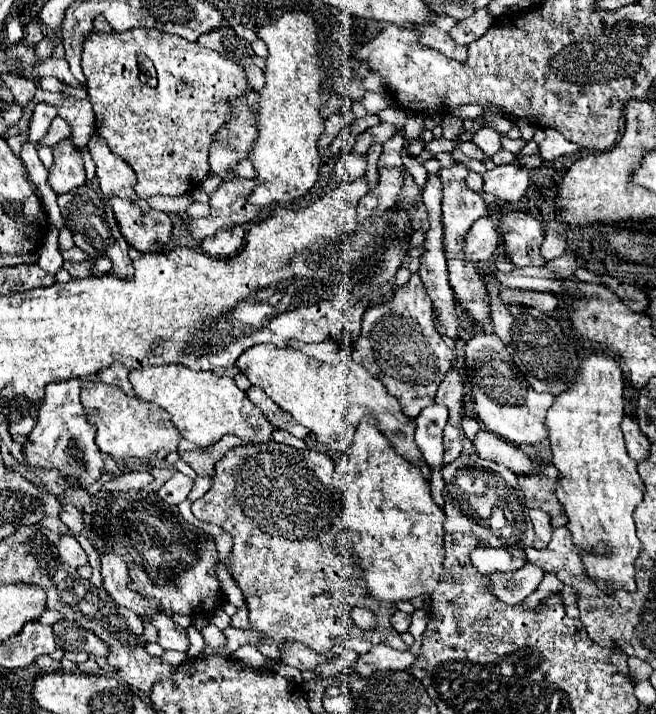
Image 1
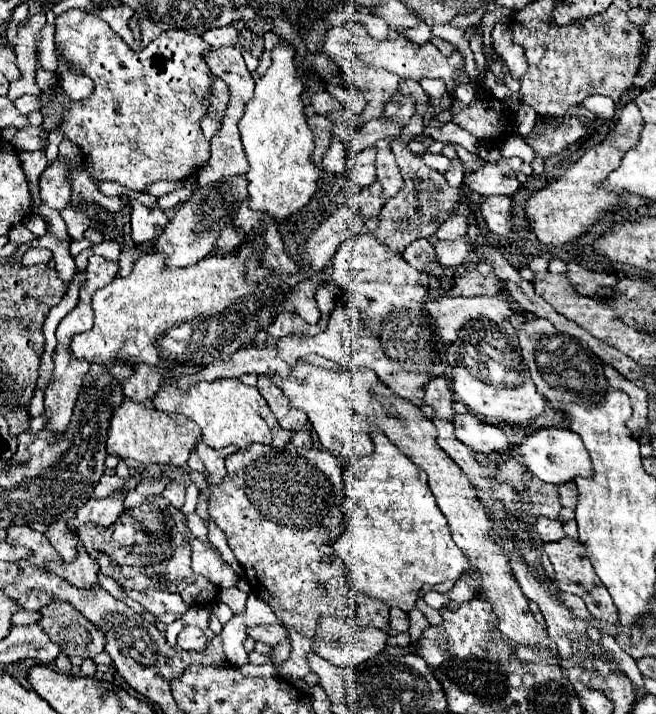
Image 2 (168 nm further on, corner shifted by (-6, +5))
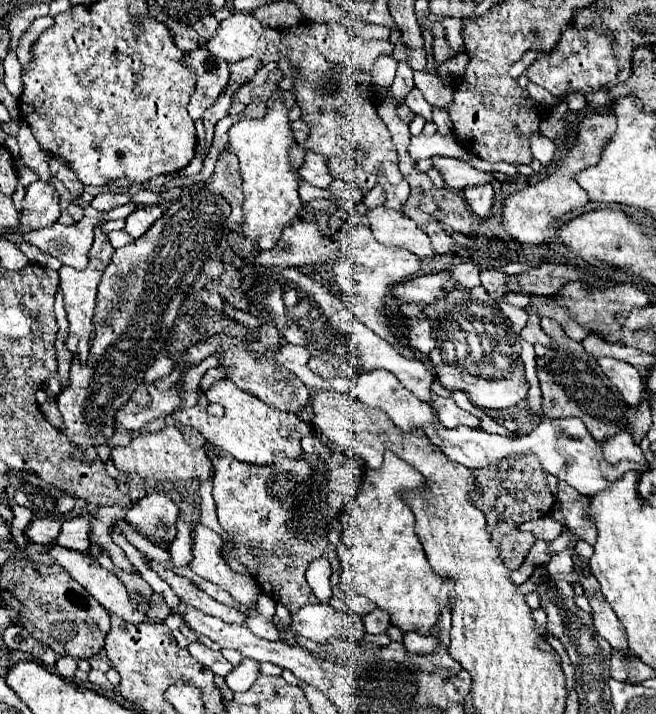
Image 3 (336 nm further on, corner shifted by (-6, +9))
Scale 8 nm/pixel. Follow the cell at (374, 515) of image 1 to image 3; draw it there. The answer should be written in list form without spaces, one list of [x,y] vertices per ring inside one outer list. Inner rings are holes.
[[[387,451],[381,469],[369,469],[363,477],[363,489],[343,511],[341,541],[337,557],[341,563],[339,589],[347,595],[363,595],[379,609],[389,613],[391,625],[403,633],[417,631],[429,635],[445,607],[453,607],[453,583],[433,573],[423,545],[415,535],[415,517],[401,499],[401,491],[421,489],[421,473],[411,469],[395,453]]]

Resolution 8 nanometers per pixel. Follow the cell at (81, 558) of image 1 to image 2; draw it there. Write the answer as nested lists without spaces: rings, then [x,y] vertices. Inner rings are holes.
[[[55,521],[49,525],[49,529],[45,531],[45,537],[51,541],[51,545],[59,551],[59,555],[65,561],[73,561],[75,553],[79,553],[81,541],[75,533],[71,533],[71,529],[67,527],[67,521]]]

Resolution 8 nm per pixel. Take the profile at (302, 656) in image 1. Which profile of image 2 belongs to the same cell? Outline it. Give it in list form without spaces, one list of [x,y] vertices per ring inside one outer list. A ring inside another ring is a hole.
[[[273,623],[273,625],[263,625],[263,627],[251,627],[251,629],[249,629],[249,637],[257,639],[257,641],[263,639],[265,645],[275,647],[275,645],[279,645],[283,639],[289,639],[289,631],[287,631],[283,625]]]

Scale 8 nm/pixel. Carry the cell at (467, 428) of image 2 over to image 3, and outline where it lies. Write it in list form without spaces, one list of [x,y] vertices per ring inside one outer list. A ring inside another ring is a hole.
[[[435,397],[435,411],[437,411],[437,417],[439,421],[445,425],[445,427],[459,427],[459,425],[467,425],[467,427],[479,427],[479,419],[463,409],[459,409],[455,405],[453,399],[445,399],[445,397]]]

